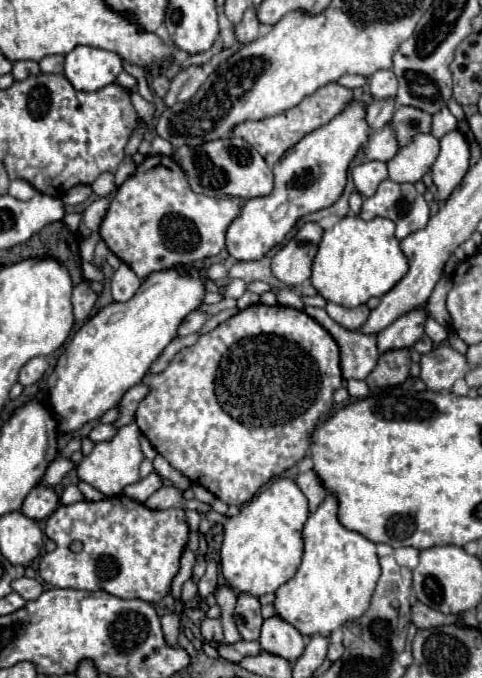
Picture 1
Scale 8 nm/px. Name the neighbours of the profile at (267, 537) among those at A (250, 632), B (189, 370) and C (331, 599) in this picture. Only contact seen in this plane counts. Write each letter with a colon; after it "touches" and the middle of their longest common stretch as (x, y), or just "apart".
A: touches (247, 594)
B: touches (261, 489)
C: touches (301, 555)

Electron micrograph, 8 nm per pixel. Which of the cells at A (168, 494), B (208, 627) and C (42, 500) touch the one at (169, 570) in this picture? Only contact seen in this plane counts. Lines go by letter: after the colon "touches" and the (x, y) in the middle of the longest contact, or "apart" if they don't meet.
A: touches (162, 509)
B: apart
C: touches (50, 514)

